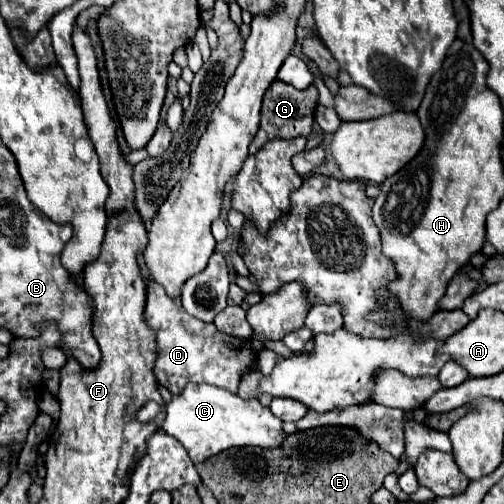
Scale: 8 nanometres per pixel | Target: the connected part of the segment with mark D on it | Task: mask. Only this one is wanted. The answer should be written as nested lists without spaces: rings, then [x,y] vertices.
[[[141,259],[141,273],[147,281],[147,307],[145,307],[145,323],[149,329],[153,329],[155,333],[155,341],[157,341],[157,361],[155,361],[155,367],[153,367],[153,373],[159,381],[159,385],[167,387],[173,395],[181,393],[183,387],[193,381],[193,383],[209,383],[209,385],[215,385],[215,387],[223,387],[227,391],[233,391],[237,393],[237,385],[239,385],[239,379],[241,375],[245,373],[245,369],[249,369],[255,361],[255,351],[251,349],[249,341],[243,341],[243,339],[237,339],[237,337],[231,337],[231,335],[225,335],[221,333],[213,323],[207,325],[195,317],[191,317],[189,313],[185,313],[185,309],[181,307],[181,301],[179,299],[169,299],[165,295],[165,289],[161,285],[155,285],[149,281],[147,277],[147,269],[145,269],[145,261]]]

